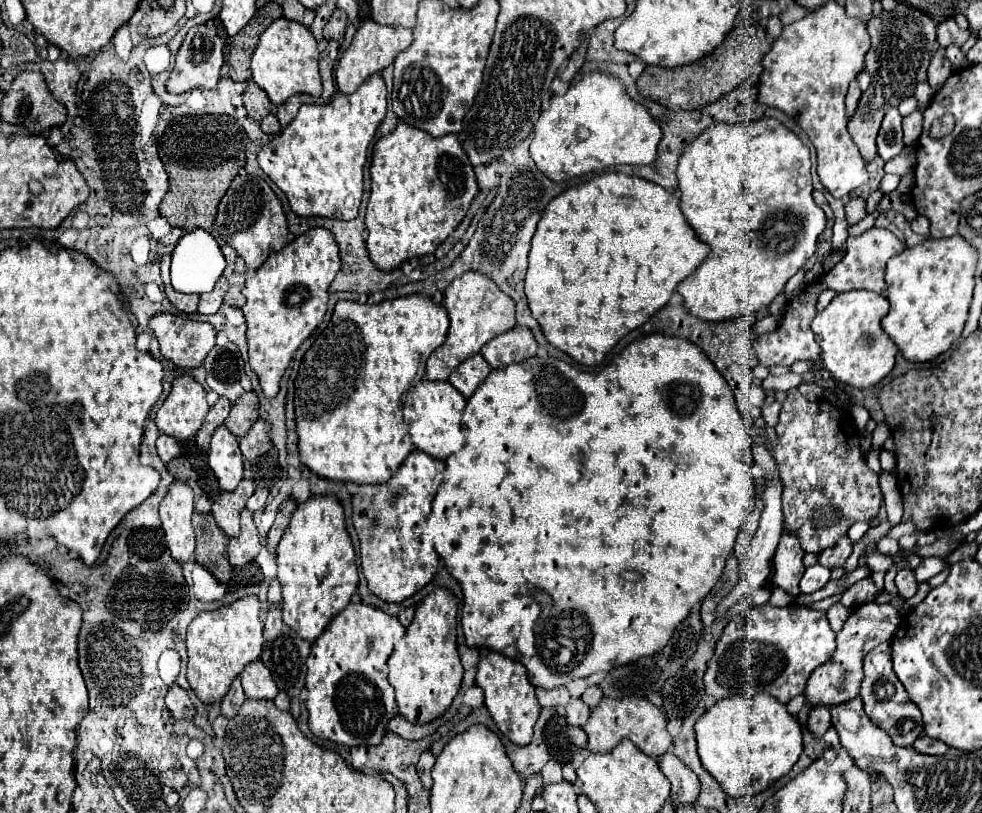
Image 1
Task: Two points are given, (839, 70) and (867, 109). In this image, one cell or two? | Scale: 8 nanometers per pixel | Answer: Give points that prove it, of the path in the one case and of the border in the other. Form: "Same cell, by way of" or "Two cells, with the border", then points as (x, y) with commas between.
Two cells, with the border (848, 116), (847, 129), (851, 134), (851, 139), (853, 139), (855, 145), (859, 148), (859, 153), (861, 154), (861, 157), (868, 164)

